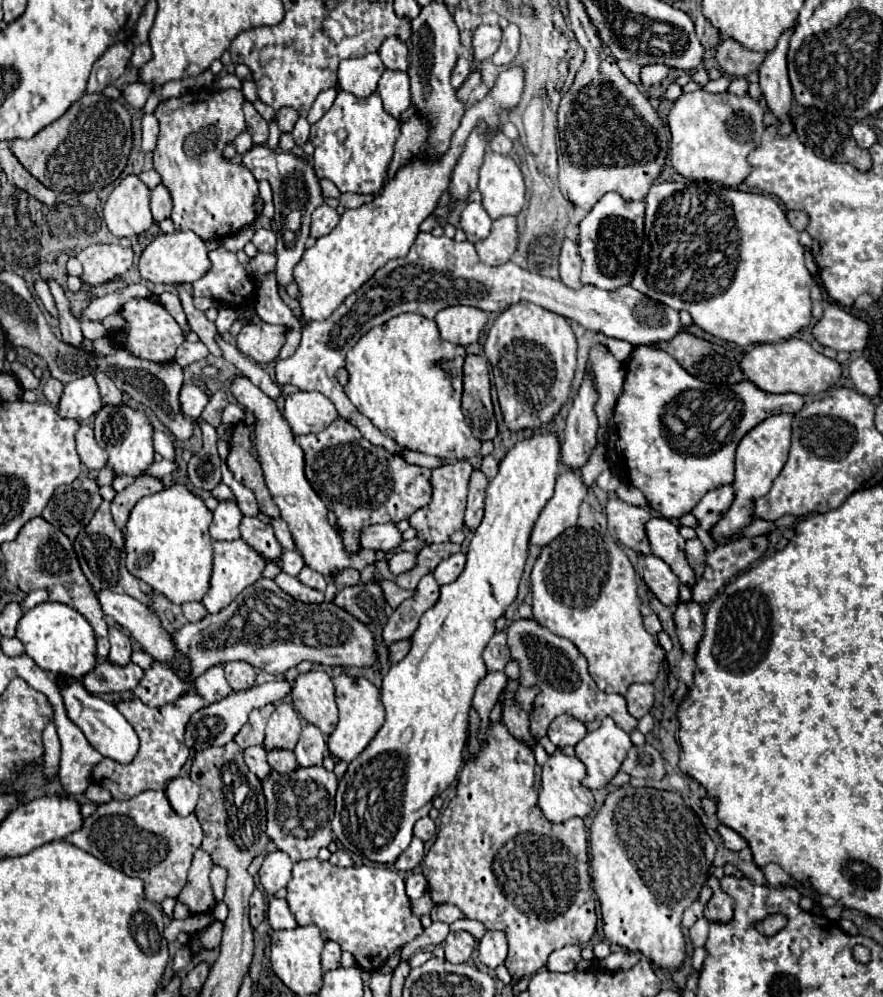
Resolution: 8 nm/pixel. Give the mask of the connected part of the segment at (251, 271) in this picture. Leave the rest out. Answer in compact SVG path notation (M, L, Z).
M258 253L254 259L250 259L250 263L246 265L246 271L252 279L260 279L268 271L274 271L274 265L276 265L274 253Z

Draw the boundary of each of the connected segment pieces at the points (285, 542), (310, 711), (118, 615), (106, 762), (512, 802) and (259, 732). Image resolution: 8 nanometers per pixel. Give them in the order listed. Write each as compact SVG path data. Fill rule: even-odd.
M258 515L262 521L266 521L266 523L270 523L272 525L272 529L274 529L274 533L276 533L276 539L278 539L278 543L282 545L282 549L284 551L292 551L292 549L296 549L296 545L294 545L294 541L292 541L292 535L290 535L290 531L288 531L288 525L284 523L284 519L268 519L266 515Z
M310 671L298 675L292 689L296 711L312 725L316 725L326 737L338 725L338 709L334 701L334 687L324 671Z
M94 591L102 605L102 611L110 615L116 623L130 631L130 635L146 649L154 659L176 659L172 643L168 643L168 631L152 619L152 611L130 595L120 595L114 591Z
M190 691L188 695L184 695L184 699L178 699L176 703L168 703L168 707L148 707L138 699L118 703L120 713L128 719L128 723L136 729L140 737L140 751L130 765L112 763L112 759L102 759L102 763L94 767L94 783L106 787L116 801L130 799L148 789L164 789L166 781L178 777L180 769L188 759L188 747L184 747L184 729L192 713L196 713L204 705L206 701L196 691Z
M490 721L488 729L486 729L486 743L480 747L476 757L468 757L468 761L464 763L460 777L458 777L458 791L456 797L448 803L448 807L442 811L442 823L440 823L440 833L434 841L434 845L430 847L430 851L426 853L424 861L422 861L422 873L428 881L428 893L432 897L432 901L436 905L442 903L452 903L456 905L460 911L466 913L468 919L478 919L486 925L486 929L490 931L504 931L508 937L508 957L504 961L508 973L514 977L514 981L522 979L522 977L532 977L538 969L546 967L546 961L550 957L552 951L562 949L564 945L584 945L596 931L596 911L594 911L594 901L592 899L592 879L590 879L590 861L588 861L588 835L586 835L586 827L584 821L580 817L572 817L564 823L552 823L548 821L542 811L538 809L538 789L540 789L540 765L534 759L532 749L522 741L516 739L514 735L510 735L510 731L506 729L506 725L502 721Z
M264 705L264 707L254 709L248 717L248 723L238 731L234 741L242 749L250 747L250 745L262 745L264 743L264 729L266 729L266 723L272 713L274 713L274 705Z

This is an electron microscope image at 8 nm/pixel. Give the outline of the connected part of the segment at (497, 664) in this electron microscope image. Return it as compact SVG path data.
M504 631L502 633L496 633L490 639L490 643L488 643L482 659L484 659L484 665L486 665L486 671L488 673L504 671L506 663L510 661L510 651L508 651L507 637Z

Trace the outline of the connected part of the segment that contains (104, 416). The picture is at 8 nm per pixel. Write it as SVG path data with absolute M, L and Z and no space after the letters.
M102 407L94 421L96 443L108 453L108 467L116 473L116 477L130 475L140 477L154 463L152 449L152 425L148 417L130 407Z

